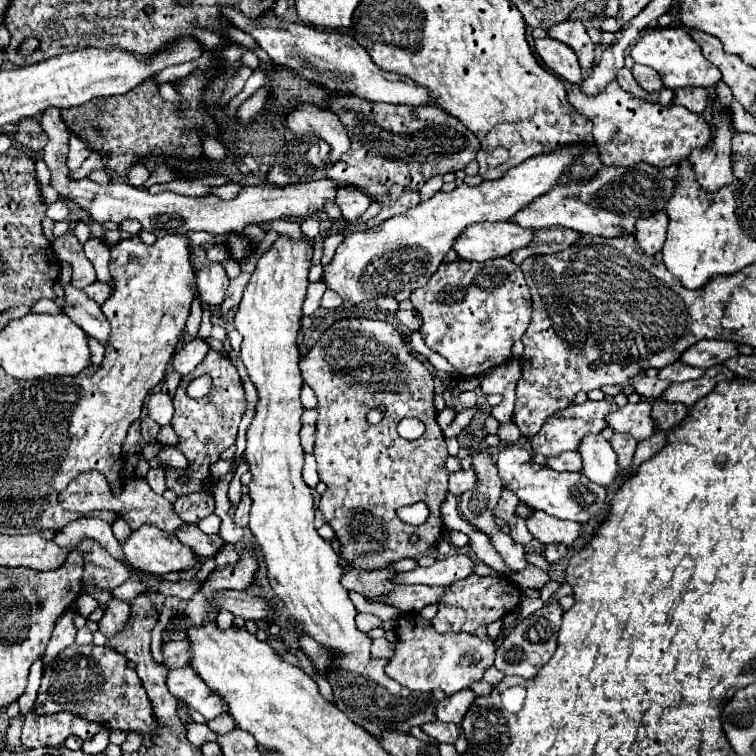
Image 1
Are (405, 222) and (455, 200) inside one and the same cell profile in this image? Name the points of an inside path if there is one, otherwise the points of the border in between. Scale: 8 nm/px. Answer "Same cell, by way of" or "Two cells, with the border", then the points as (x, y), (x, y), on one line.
Same cell, by way of (430, 228)

